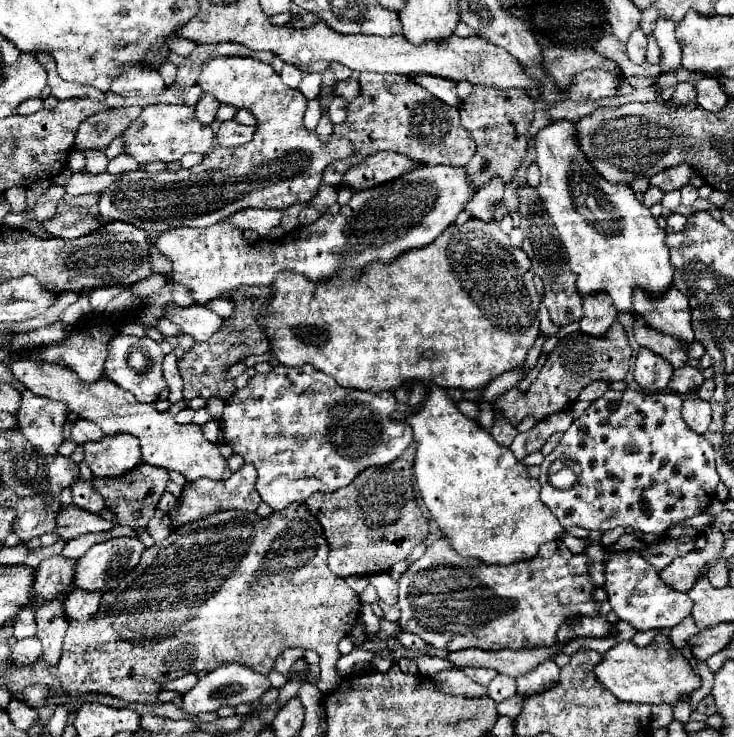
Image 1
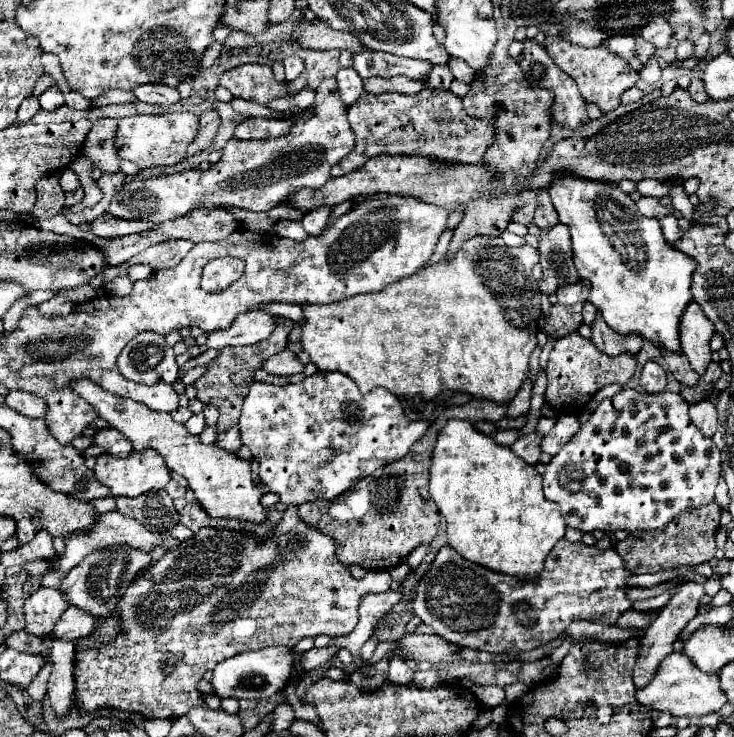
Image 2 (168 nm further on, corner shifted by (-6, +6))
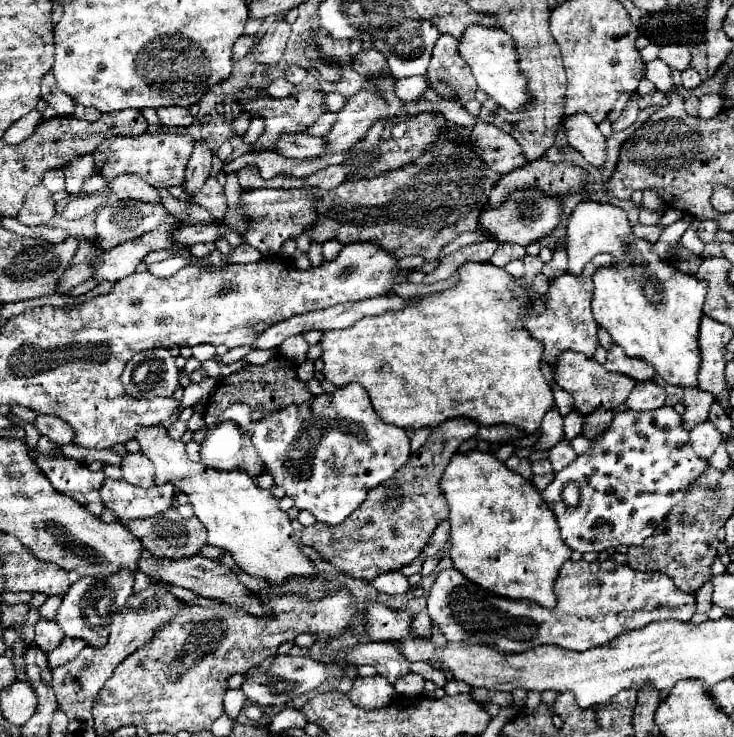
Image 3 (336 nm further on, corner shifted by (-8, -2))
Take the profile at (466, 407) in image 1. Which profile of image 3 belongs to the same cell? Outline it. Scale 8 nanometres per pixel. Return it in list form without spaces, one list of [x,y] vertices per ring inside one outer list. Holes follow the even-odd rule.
[[[356,384],[336,388],[330,394],[324,392],[304,404],[290,404],[286,408],[272,410],[254,422],[252,442],[266,472],[272,474],[274,484],[284,488],[286,496],[294,500],[298,510],[312,512],[314,518],[324,524],[344,522],[344,518],[364,502],[368,488],[386,482],[410,458],[410,438],[406,430],[380,422],[380,416],[372,410],[368,394]]]

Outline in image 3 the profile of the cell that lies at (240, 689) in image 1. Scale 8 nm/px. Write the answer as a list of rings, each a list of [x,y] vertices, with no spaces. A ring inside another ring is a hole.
[[[274,654],[272,658],[266,658],[262,664],[256,664],[252,670],[244,672],[244,682],[242,682],[240,690],[256,706],[284,706],[294,696],[300,696],[304,692],[314,690],[330,676],[344,676],[344,670],[336,670],[332,666],[314,662],[312,658]]]

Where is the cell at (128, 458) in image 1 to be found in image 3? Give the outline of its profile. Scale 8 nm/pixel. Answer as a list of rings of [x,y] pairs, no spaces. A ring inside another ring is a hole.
[[[104,480],[100,496],[106,508],[114,510],[116,516],[126,522],[130,518],[148,518],[172,504],[174,486],[170,482],[156,484],[152,488],[132,486],[124,480]]]

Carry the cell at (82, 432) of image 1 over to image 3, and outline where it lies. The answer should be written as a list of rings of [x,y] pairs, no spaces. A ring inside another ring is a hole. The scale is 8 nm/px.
[[[126,452],[122,454],[122,462],[120,462],[120,470],[126,482],[148,488],[154,484],[154,466],[152,462],[140,454],[140,452]]]

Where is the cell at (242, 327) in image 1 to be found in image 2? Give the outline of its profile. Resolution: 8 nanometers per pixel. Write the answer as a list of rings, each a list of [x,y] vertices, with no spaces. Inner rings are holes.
[[[282,318],[282,322],[278,322],[278,330],[274,330],[274,334],[268,338],[268,342],[258,342],[254,346],[228,346],[226,350],[220,350],[218,358],[214,358],[208,364],[208,372],[194,384],[197,390],[197,398],[204,404],[216,406],[222,412],[230,412],[232,410],[232,422],[238,422],[240,412],[242,412],[242,402],[250,390],[250,384],[254,382],[254,372],[262,368],[262,364],[282,352],[288,344],[288,334],[292,330],[292,322]]]

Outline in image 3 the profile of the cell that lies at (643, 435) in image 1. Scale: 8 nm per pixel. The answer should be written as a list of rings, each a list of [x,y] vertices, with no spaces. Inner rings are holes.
[[[666,404],[650,412],[618,410],[610,426],[592,438],[590,450],[576,456],[576,460],[572,460],[572,464],[568,464],[564,470],[556,472],[554,480],[542,492],[542,498],[556,514],[562,538],[572,550],[602,552],[610,546],[642,544],[648,536],[652,536],[656,526],[668,516],[668,510],[672,510],[672,506],[676,506],[688,494],[688,486],[692,486],[692,482],[696,482],[706,468],[708,460],[700,458],[692,450],[690,432],[684,430],[682,416],[674,410],[674,406]],[[566,482],[576,482],[580,488],[580,504],[574,508],[562,502],[562,488]]]

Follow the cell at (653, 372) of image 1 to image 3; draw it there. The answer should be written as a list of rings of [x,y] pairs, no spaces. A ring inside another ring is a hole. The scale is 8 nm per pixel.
[[[636,382],[634,390],[628,396],[630,410],[654,410],[664,406],[666,390],[658,382]]]

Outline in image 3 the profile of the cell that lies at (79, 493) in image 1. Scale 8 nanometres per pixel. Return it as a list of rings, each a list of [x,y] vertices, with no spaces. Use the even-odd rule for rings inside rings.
[[[30,448],[28,452],[56,492],[74,498],[92,514],[100,516],[104,510],[104,502],[98,494],[104,482],[102,472],[90,472],[78,460],[64,456],[60,448],[56,448],[56,454],[36,454],[36,448]]]

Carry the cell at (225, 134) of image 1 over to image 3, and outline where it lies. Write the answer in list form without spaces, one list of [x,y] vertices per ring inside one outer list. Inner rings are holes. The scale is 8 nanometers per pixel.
[[[284,134],[280,142],[276,142],[276,154],[288,158],[314,158],[322,154],[322,138],[314,138],[308,134]]]

